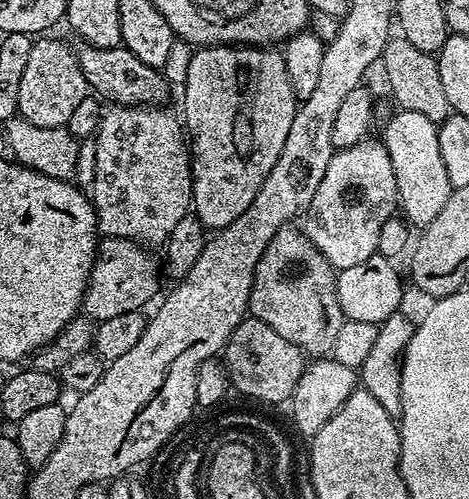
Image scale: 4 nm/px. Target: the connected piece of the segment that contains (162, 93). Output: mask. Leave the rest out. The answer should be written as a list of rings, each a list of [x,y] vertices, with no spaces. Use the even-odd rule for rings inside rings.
[[[82,43],[76,49],[77,61],[83,70],[83,78],[90,89],[102,101],[117,106],[161,106],[169,96],[169,84],[161,77],[158,69],[147,66],[123,46],[100,48],[94,44]],[[81,47],[81,48],[80,48]]]

